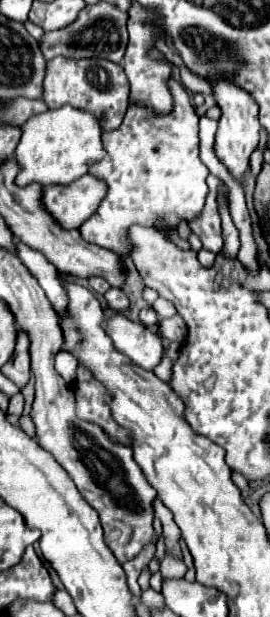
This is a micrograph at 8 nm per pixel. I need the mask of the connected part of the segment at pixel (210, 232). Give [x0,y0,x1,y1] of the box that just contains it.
[189,175,223,253]

